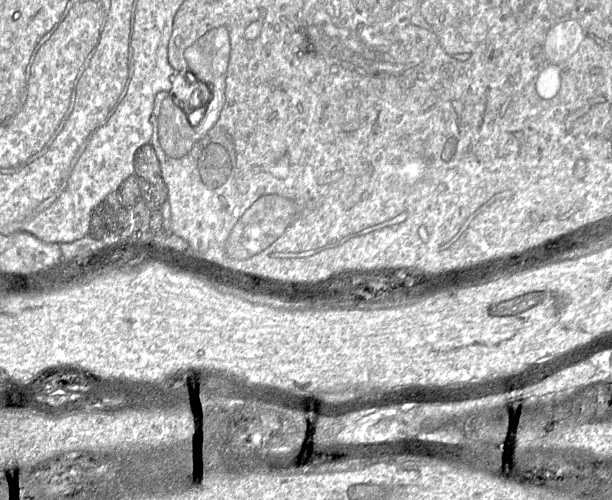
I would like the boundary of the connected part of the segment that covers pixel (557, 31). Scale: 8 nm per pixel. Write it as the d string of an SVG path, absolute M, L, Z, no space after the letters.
M572 18L556 22L548 31L545 40L545 54L554 64L561 64L577 50L584 36L580 24Z

